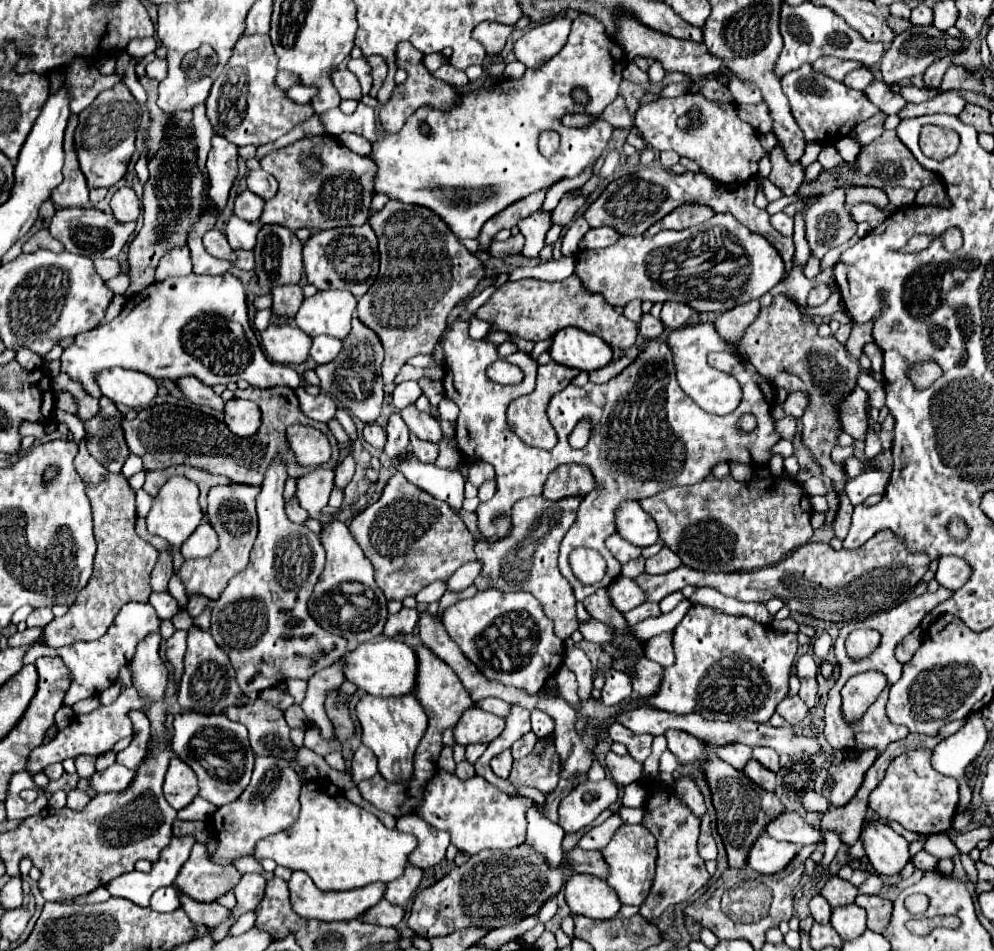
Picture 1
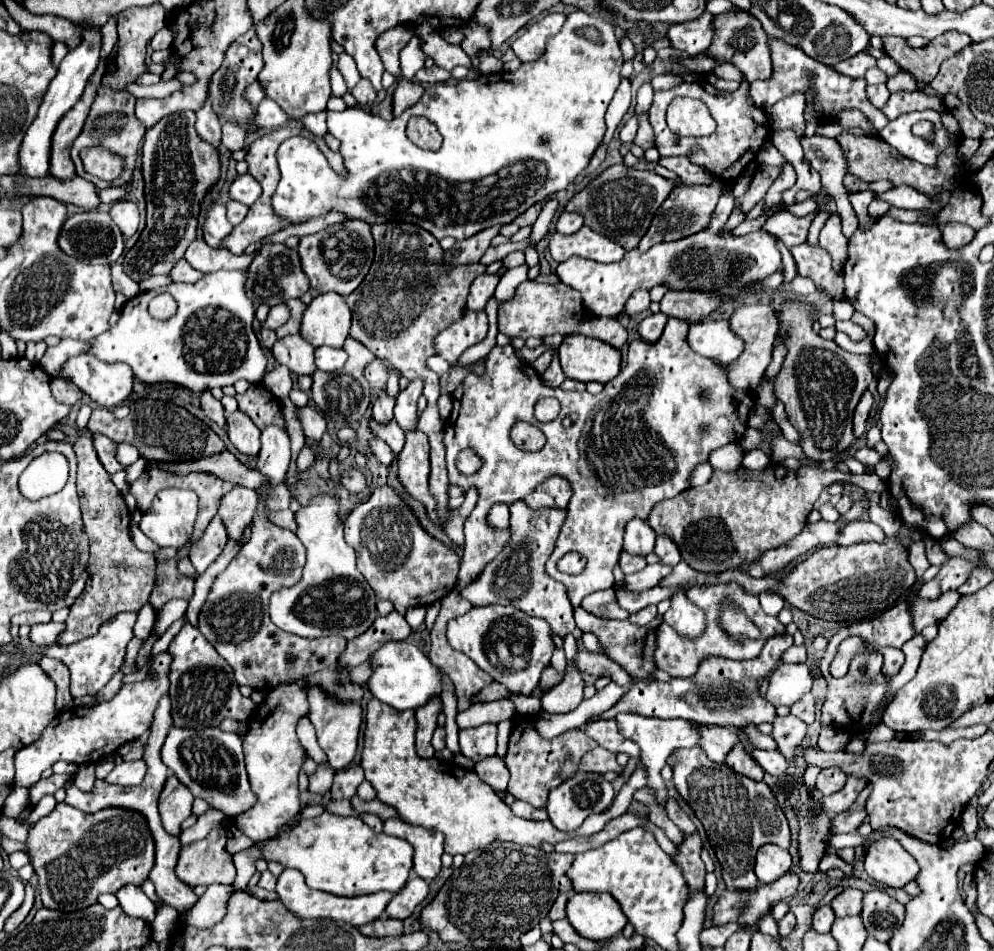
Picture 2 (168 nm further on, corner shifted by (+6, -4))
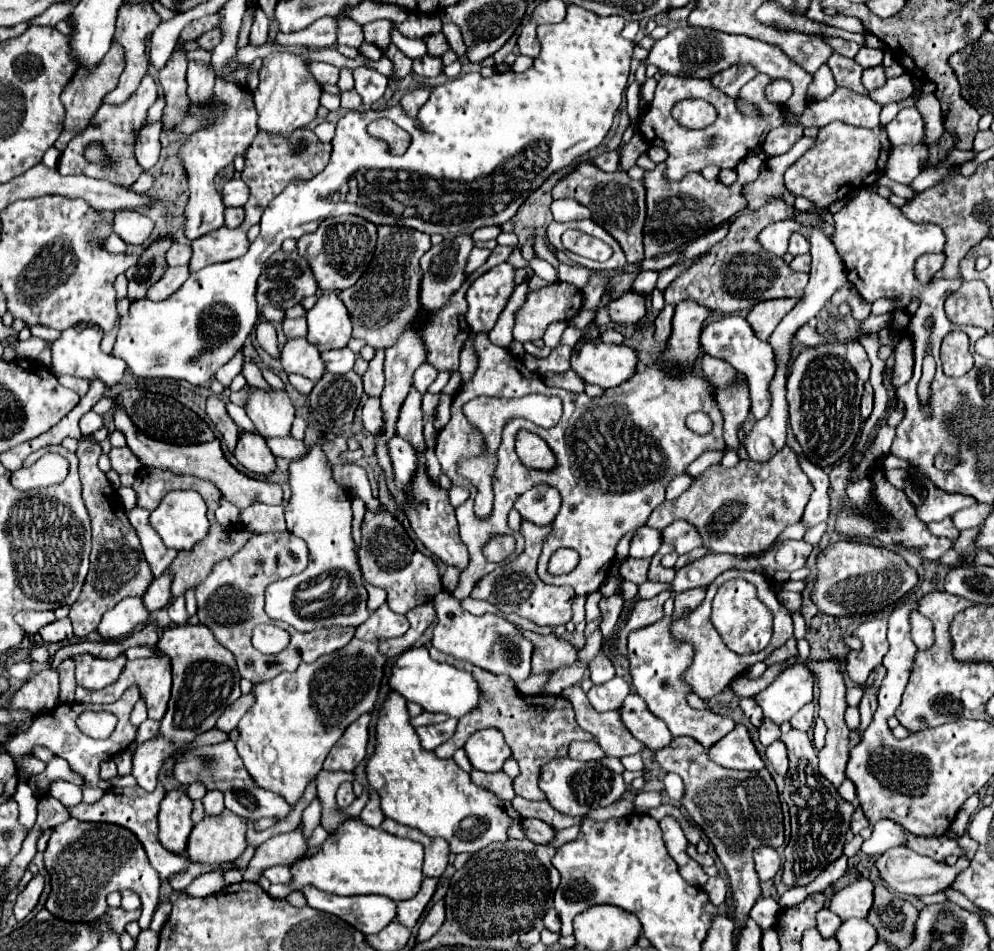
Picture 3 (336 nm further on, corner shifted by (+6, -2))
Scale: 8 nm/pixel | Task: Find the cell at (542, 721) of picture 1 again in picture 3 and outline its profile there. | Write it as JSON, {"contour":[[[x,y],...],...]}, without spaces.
{"contour":[[[615,676],[613,680],[605,682],[605,684],[599,684],[599,686],[593,686],[587,696],[593,704],[595,710],[599,712],[607,712],[607,710],[619,710],[625,696],[629,694],[629,682],[621,676]]]}

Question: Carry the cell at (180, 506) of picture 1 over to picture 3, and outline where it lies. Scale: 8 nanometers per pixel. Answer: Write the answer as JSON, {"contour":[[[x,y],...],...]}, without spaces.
{"contour":[[[173,490],[151,512],[151,526],[163,538],[163,544],[167,548],[173,548],[173,550],[191,550],[209,532],[205,500],[195,490]]]}

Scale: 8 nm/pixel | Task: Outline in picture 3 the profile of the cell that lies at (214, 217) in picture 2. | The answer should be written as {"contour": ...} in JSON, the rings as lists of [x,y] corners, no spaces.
{"contour":[[[221,78],[215,80],[213,88],[213,100],[209,104],[189,104],[187,116],[211,116],[219,106],[223,106],[221,112],[217,112],[215,118],[207,120],[207,126],[193,132],[185,144],[179,150],[179,160],[185,168],[187,180],[189,180],[189,200],[185,206],[185,222],[183,222],[183,232],[185,238],[195,240],[211,230],[217,230],[223,226],[223,202],[219,200],[219,194],[215,190],[215,176],[227,168],[235,156],[243,156],[247,148],[251,146],[253,138],[257,136],[255,128],[255,108],[253,108],[253,96],[247,86],[223,82]]]}

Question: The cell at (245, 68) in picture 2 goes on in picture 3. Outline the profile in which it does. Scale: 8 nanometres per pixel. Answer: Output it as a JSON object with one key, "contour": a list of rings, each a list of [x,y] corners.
{"contour":[[[257,6],[257,8],[255,8],[255,18],[253,18],[253,26],[251,26],[249,40],[251,40],[251,44],[261,46],[261,44],[267,42],[267,38],[269,38],[269,18],[267,18],[265,12]]]}

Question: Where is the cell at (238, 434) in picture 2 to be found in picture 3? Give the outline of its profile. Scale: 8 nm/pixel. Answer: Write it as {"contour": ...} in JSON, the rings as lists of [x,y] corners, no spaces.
{"contour":[[[243,432],[235,448],[235,458],[251,474],[269,476],[275,472],[275,456],[261,436]]]}

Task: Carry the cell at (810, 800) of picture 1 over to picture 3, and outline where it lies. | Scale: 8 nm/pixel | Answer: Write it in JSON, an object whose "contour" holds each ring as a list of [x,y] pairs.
{"contour":[[[845,780],[841,786],[839,786],[839,794],[847,800],[847,802],[851,802],[851,804],[855,804],[857,806],[857,794],[855,794],[855,784],[851,782],[851,780]]]}

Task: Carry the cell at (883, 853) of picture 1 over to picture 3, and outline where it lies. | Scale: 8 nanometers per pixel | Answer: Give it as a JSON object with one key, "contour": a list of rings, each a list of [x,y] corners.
{"contour":[[[897,846],[897,848],[889,848],[877,862],[877,870],[883,878],[883,882],[889,886],[889,890],[893,892],[899,892],[899,894],[907,894],[907,896],[923,896],[923,894],[935,894],[935,892],[941,892],[945,890],[947,886],[951,886],[951,882],[957,878],[957,874],[960,874],[970,864],[970,861],[966,858],[959,858],[958,861],[949,866],[945,862],[937,862],[937,860],[931,860],[923,854],[917,854],[909,848],[903,848],[903,846]]]}

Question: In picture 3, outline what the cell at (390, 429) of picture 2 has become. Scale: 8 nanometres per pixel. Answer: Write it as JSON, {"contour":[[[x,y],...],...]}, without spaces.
{"contour":[[[367,398],[365,406],[363,406],[363,426],[371,434],[375,434],[375,432],[379,432],[379,428],[383,428],[383,412],[381,412],[379,398]]]}

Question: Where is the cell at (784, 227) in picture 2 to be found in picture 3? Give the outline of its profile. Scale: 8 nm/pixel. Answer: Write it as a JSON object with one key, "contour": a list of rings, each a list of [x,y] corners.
{"contour":[[[801,234],[791,236],[791,240],[789,240],[789,252],[791,252],[793,256],[797,256],[797,254],[807,254],[809,248],[811,248],[809,242],[807,242]]]}

